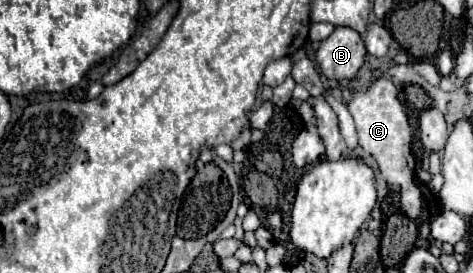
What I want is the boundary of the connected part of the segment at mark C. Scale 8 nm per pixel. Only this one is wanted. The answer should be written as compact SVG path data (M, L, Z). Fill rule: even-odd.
M378 77L370 89L354 95L348 102L348 110L356 123L358 147L362 151L366 151L368 155L372 155L372 159L376 161L380 175L386 183L400 187L402 209L410 219L416 219L422 211L422 197L420 197L420 189L414 181L414 157L410 151L412 129L410 129L404 105L400 103L400 97L398 97L400 89L388 77Z

